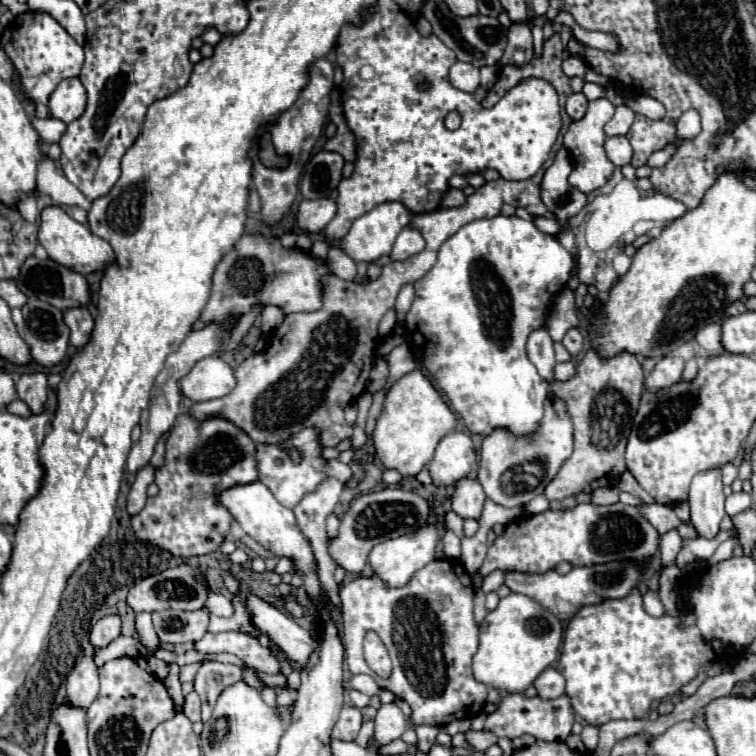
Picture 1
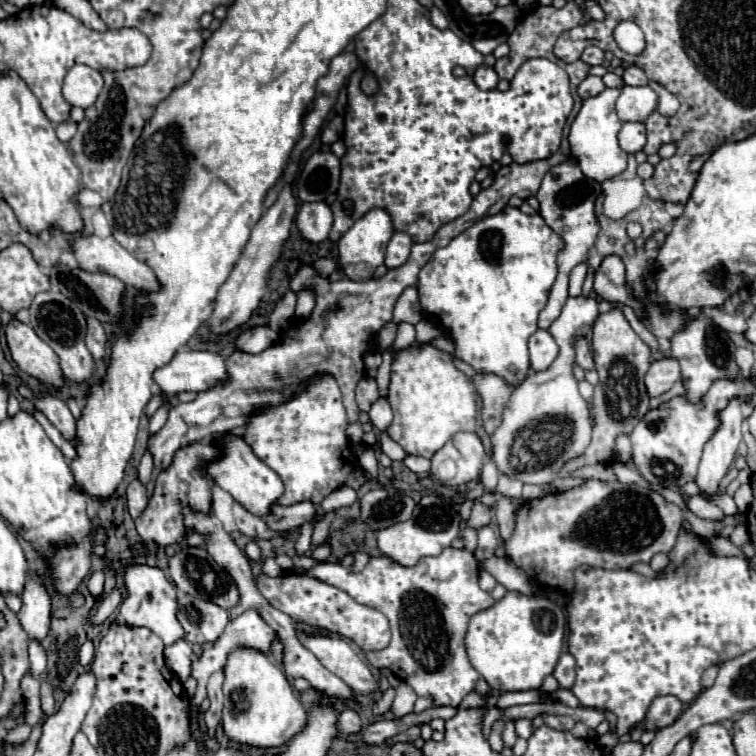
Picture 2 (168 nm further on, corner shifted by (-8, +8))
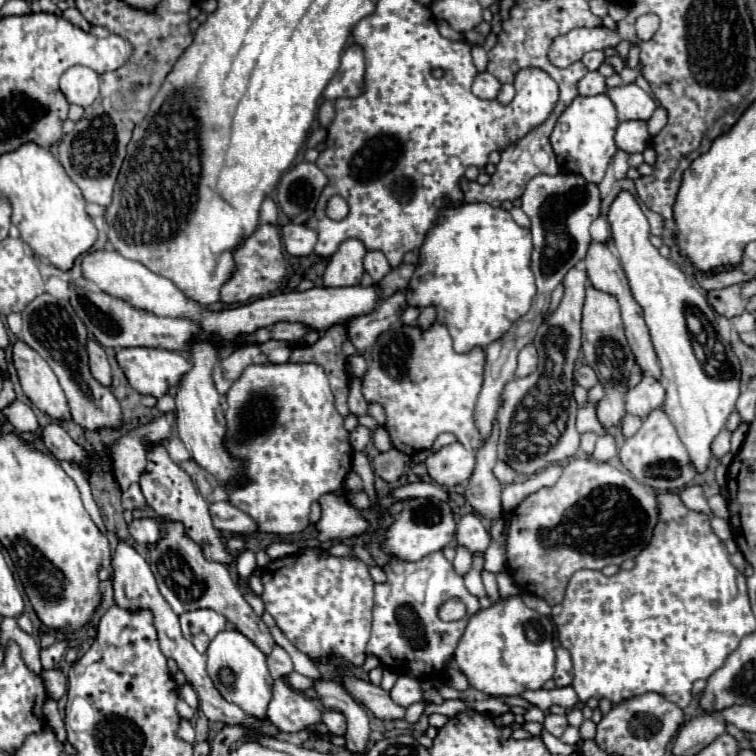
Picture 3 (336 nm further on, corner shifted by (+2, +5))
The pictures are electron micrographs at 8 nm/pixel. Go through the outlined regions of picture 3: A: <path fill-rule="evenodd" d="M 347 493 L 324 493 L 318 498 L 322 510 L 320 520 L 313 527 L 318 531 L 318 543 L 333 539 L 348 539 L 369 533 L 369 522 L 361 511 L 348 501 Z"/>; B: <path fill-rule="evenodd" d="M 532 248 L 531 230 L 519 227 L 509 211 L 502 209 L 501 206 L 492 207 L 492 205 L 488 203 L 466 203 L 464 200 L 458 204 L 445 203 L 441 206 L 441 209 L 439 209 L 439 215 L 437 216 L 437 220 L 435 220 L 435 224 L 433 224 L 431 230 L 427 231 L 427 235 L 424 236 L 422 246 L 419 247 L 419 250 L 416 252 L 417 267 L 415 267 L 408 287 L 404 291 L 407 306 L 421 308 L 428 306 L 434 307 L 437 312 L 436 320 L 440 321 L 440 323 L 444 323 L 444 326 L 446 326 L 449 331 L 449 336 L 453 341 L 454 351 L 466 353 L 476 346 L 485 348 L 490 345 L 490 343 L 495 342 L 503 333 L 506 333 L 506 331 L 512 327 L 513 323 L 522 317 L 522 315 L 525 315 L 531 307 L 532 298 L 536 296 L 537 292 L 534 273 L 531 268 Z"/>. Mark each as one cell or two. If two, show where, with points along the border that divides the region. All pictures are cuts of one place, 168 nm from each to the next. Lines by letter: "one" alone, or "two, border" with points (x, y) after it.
A: one
B: one

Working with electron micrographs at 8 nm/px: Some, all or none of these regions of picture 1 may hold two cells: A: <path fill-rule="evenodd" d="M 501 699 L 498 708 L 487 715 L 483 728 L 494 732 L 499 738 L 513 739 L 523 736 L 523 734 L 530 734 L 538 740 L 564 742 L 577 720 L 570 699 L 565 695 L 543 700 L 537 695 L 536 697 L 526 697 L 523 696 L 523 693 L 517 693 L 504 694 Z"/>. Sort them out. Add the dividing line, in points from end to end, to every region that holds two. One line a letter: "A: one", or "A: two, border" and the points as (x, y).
A: one

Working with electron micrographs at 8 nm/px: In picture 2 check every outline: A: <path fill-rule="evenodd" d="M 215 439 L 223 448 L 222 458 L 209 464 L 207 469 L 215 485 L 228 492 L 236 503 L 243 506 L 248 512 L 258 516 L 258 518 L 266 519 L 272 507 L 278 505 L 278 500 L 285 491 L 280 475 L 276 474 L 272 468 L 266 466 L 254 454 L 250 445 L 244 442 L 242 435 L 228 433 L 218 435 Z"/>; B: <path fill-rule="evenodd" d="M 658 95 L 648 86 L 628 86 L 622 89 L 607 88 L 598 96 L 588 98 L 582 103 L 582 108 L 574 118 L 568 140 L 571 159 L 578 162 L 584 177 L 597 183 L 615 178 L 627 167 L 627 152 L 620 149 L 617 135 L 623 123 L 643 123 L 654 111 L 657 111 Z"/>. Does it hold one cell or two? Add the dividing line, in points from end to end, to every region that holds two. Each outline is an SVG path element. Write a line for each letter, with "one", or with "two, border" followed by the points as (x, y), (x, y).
A: one
B: two, border (621, 89), (614, 106), (616, 115), (623, 122)

